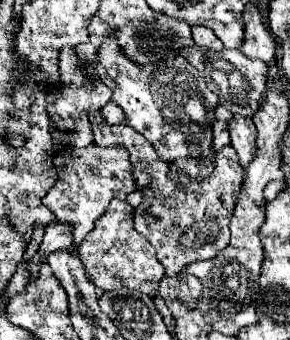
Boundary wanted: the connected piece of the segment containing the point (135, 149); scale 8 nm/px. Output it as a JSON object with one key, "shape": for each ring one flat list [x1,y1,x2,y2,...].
{"shape":[[92,126,92,132,96,146,122,146,128,150,134,184,144,198,134,210,134,226,156,248,158,262,164,266,166,276,176,276,178,270,190,262,210,260,228,246,228,224,244,180,244,170,231,144,226,144,216,156,214,174,206,178,206,182,194,182,190,190,178,190,168,178,168,162,160,160,154,146,132,126]]}

